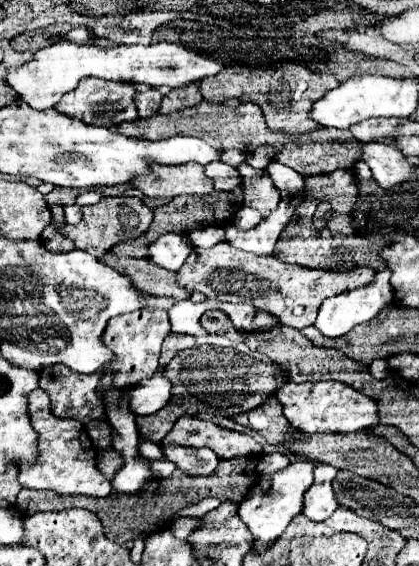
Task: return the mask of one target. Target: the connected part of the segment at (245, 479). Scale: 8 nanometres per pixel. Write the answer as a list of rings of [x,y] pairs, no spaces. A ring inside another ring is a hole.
[[[253,455],[237,457],[237,459],[221,459],[217,469],[207,477],[189,477],[187,473],[175,469],[167,479],[151,479],[147,481],[135,495],[119,495],[119,491],[111,491],[107,497],[89,497],[89,495],[59,495],[53,491],[33,491],[33,489],[21,489],[17,495],[17,511],[21,515],[31,515],[37,511],[59,511],[69,507],[85,507],[91,513],[99,517],[103,523],[105,535],[117,543],[125,545],[135,539],[145,539],[147,533],[159,531],[155,527],[161,525],[161,521],[167,521],[167,517],[175,515],[175,511],[195,505],[205,497],[217,497],[221,501],[233,501],[239,503],[247,493],[251,491],[255,477],[257,477],[257,459]],[[165,517],[165,519],[163,519]]]

